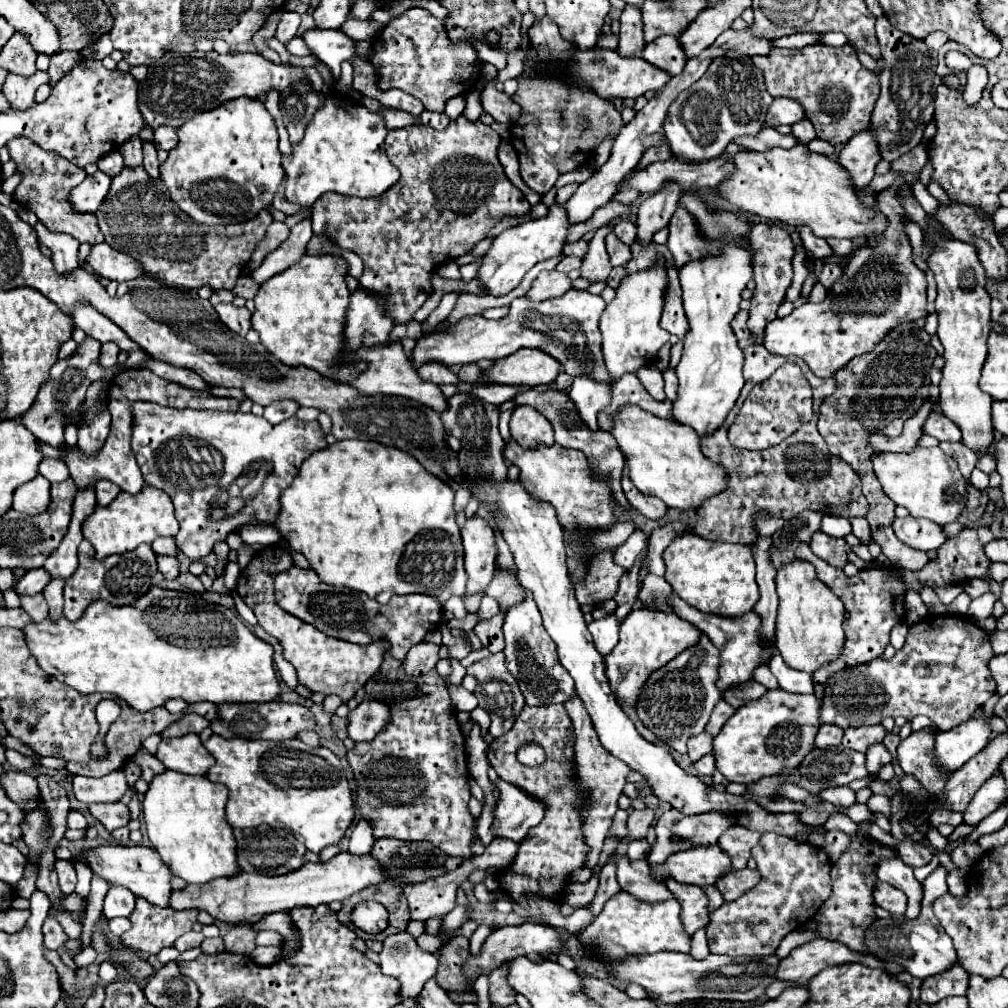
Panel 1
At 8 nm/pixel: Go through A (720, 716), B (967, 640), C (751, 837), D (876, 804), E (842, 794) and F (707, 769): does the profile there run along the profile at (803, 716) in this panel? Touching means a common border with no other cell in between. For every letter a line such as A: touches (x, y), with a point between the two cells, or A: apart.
A: touches (724, 724)
B: touches (819, 714)
C: apart
D: apart
E: apart
F: touches (715, 761)

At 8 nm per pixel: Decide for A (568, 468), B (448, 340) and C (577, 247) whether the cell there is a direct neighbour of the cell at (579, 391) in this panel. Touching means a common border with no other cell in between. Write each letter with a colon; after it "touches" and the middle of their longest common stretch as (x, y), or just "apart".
A: apart
B: touches (591, 377)
C: apart

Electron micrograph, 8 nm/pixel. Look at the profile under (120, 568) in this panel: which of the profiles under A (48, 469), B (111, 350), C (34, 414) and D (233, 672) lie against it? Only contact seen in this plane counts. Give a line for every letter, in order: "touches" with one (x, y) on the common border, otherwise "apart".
A: apart
B: apart
C: apart
D: touches (108, 603)

